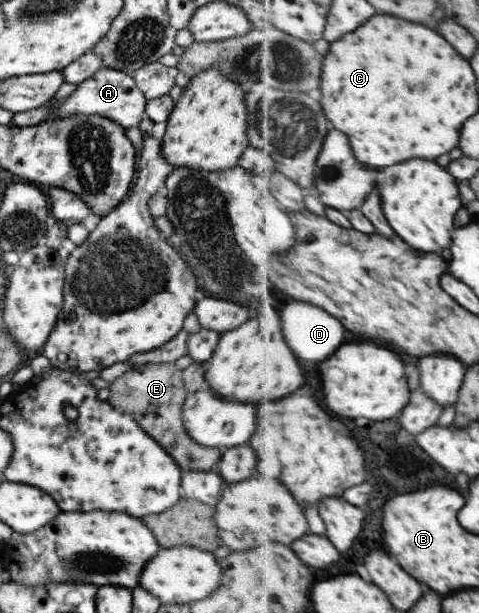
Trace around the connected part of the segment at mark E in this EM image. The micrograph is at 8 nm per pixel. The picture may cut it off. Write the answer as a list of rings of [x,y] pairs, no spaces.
[[[174,362],[138,364],[134,371],[124,373],[111,383],[112,395],[107,402],[118,411],[133,416],[138,426],[178,462],[182,473],[211,471],[212,465],[220,462],[222,450],[200,445],[184,431],[182,407],[188,393],[182,383],[182,370]]]

